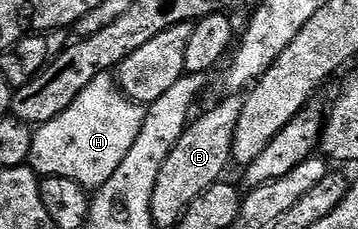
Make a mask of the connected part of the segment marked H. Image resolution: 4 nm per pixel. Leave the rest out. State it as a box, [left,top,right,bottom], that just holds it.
[28,73,145,190]

